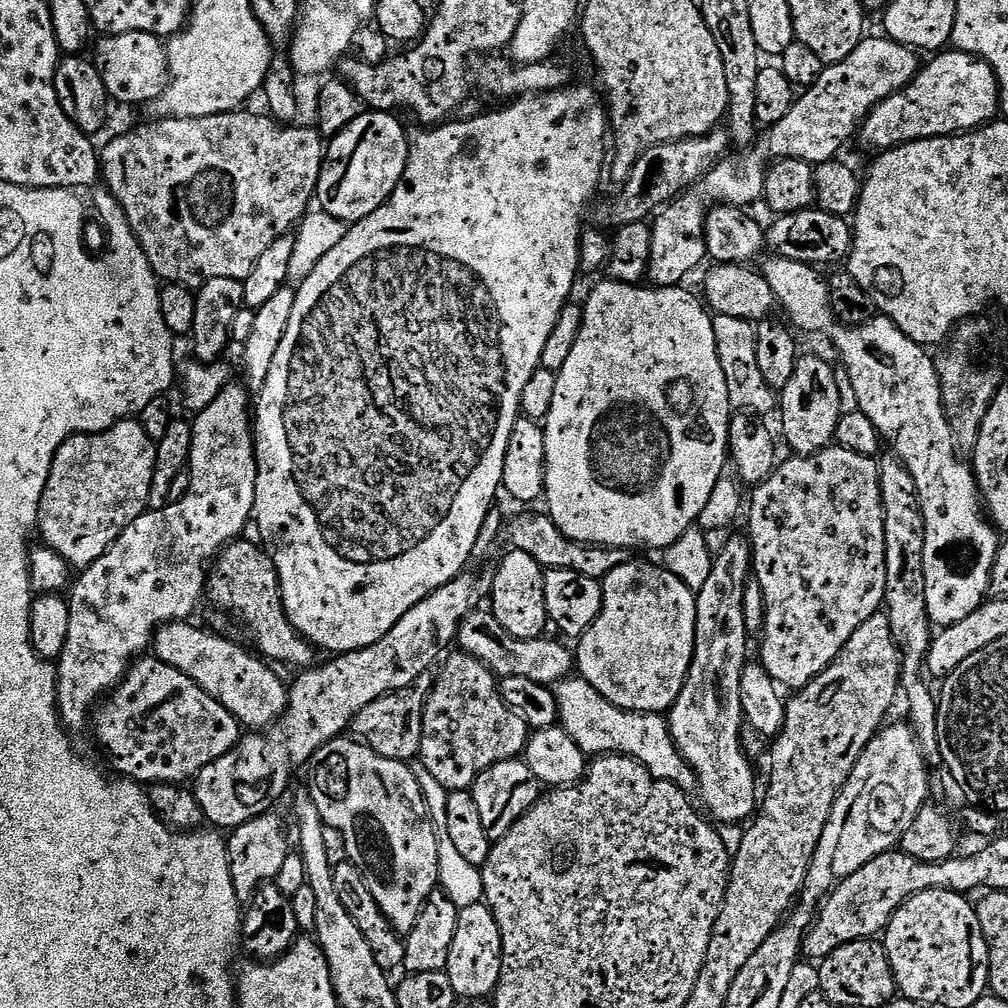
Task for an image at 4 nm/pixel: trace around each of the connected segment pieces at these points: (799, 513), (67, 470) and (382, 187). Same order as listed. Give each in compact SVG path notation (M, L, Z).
M829 446L820 452L815 452L813 456L802 456L796 454L791 458L793 460L788 460L785 464L784 461L777 463L776 467L773 468L772 473L751 489L752 501L750 501L749 504L747 501L746 516L748 512L749 537L747 536L747 539L750 541L750 568L754 573L755 580L761 584L762 594L764 595L764 623L762 625L762 633L764 632L764 637L760 640L760 657L758 657L758 660L759 663L763 665L765 671L768 672L770 679L776 681L777 685L784 687L785 684L786 687L792 688L791 690L799 690L810 683L810 681L812 681L812 679L815 678L823 668L827 668L828 665L836 659L836 655L844 648L844 643L852 637L854 630L858 630L858 626L862 626L862 622L866 622L872 616L877 615L877 613L881 611L884 603L884 511L882 510L882 502L880 501L880 472L877 461L873 459L873 457L863 456L862 454L854 453L849 449L839 446Z
M134 418L120 420L117 424L105 429L104 432L93 432L91 434L77 434L71 436L60 444L59 448L52 455L52 461L48 470L48 477L44 481L44 489L40 495L40 505L36 507L35 527L40 527L40 536L45 545L52 551L56 552L67 564L73 569L83 570L89 568L94 561L102 558L102 554L107 550L117 538L124 533L124 527L134 519L134 511L132 512L132 499L136 496L136 491L140 488L140 479L144 476L144 444L146 444L145 432L141 423Z
M365 110L350 126L343 128L338 135L331 137L326 148L324 162L320 166L320 175L316 177L314 200L319 211L330 214L336 220L355 222L371 214L391 196L396 184L404 177L404 167L408 164L409 141L404 141L404 128L390 112Z

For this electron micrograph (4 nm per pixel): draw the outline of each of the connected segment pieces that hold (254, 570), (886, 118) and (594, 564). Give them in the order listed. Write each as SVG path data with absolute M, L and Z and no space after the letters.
M243 538L224 545L207 573L206 588L209 593L213 592L212 600L218 607L233 612L244 623L244 628L252 639L251 647L265 661L277 660L280 664L300 664L299 666L309 663L310 645L284 615L276 570L272 567L272 561L257 545Z
M959 50L941 51L923 65L911 82L886 98L865 117L858 129L858 140L868 148L876 148L877 153L888 152L899 144L909 144L915 140L929 140L935 136L955 136L973 131L997 119L1000 112L1000 86L992 68L979 56L971 56Z
M522 514L514 517L506 528L506 536L515 551L530 554L540 567L569 569L592 580L602 580L606 573L627 563L628 554L625 549L605 548L603 545L580 544L565 538L547 515Z

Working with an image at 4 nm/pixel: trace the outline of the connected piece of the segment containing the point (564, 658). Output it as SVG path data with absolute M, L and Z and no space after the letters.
M473 610L455 625L456 640L459 651L474 657L484 664L497 677L514 676L517 681L529 679L530 682L545 686L563 680L573 671L573 655L556 640L519 640L517 636L509 636L504 628L492 617L491 611Z

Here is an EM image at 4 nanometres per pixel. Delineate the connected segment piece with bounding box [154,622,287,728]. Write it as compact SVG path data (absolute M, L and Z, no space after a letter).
M173 622L162 624L156 629L154 648L155 644L155 659L186 674L243 727L244 724L248 728L260 728L268 723L271 725L277 719L275 716L280 711L283 713L287 707L286 684L268 669L271 667L247 647L239 648L234 641L227 640L224 636L203 632L202 629L195 628L192 622Z

